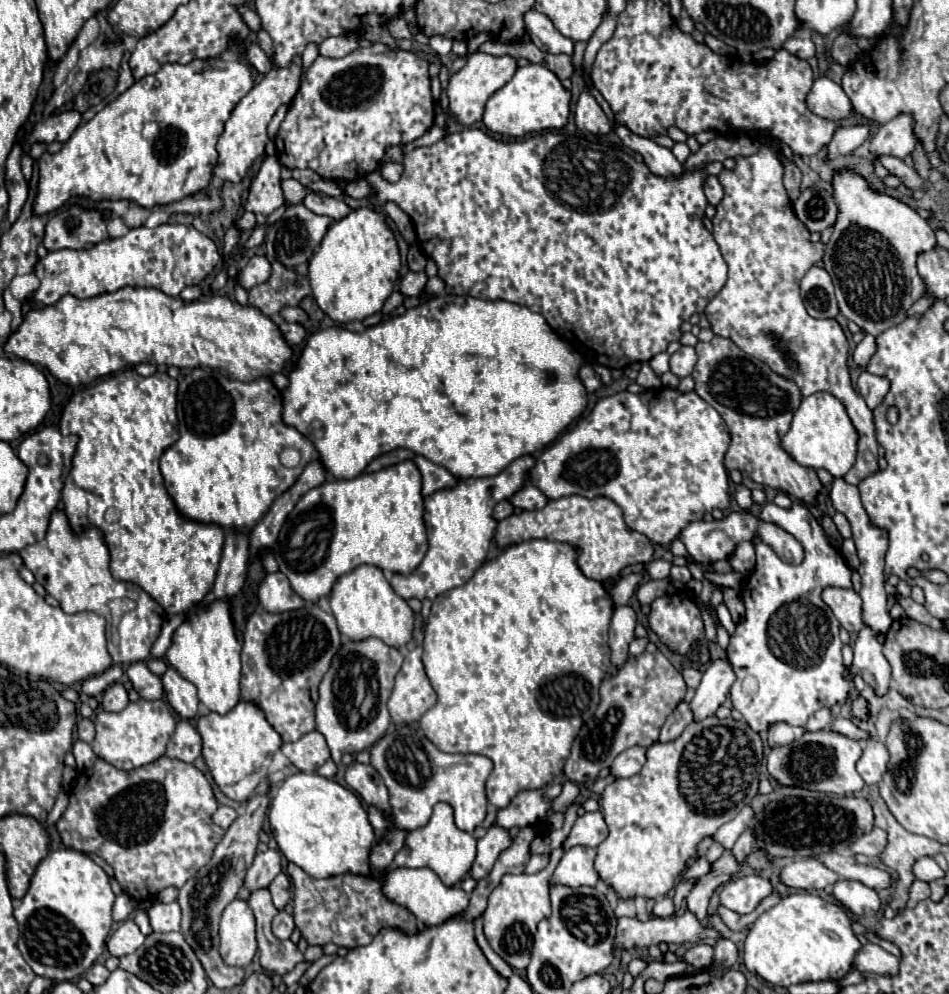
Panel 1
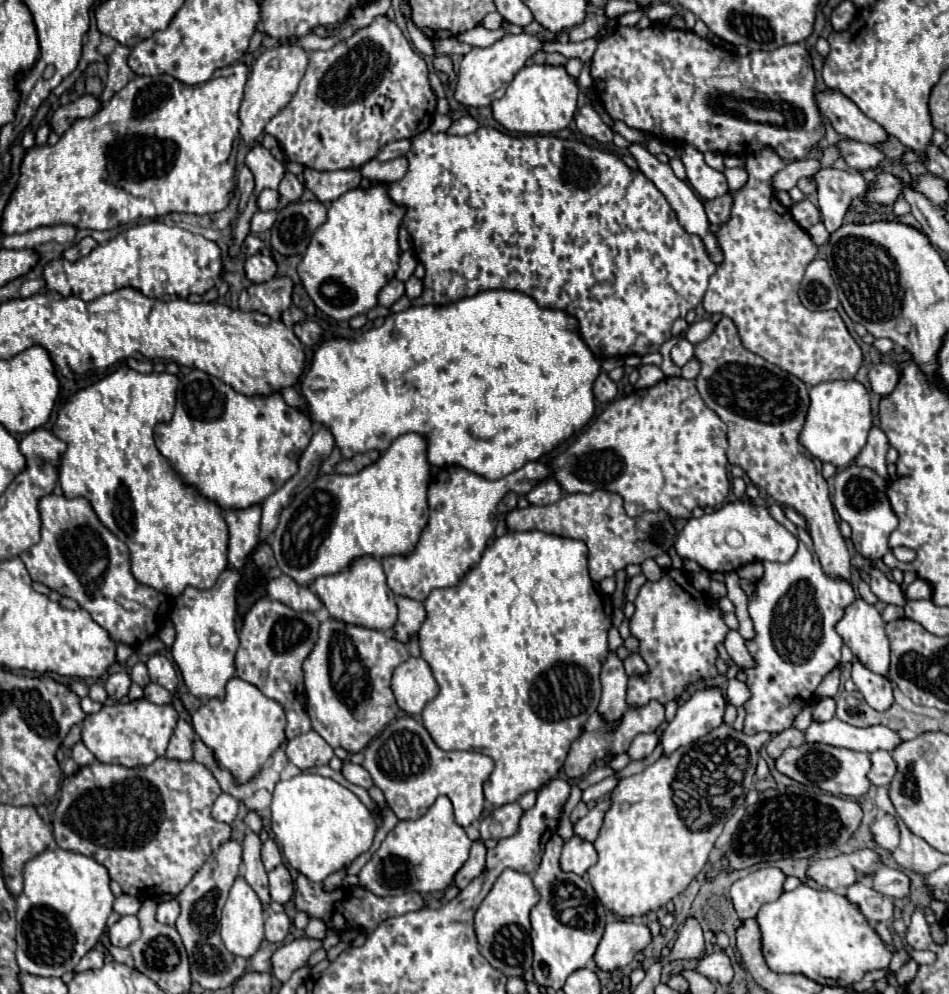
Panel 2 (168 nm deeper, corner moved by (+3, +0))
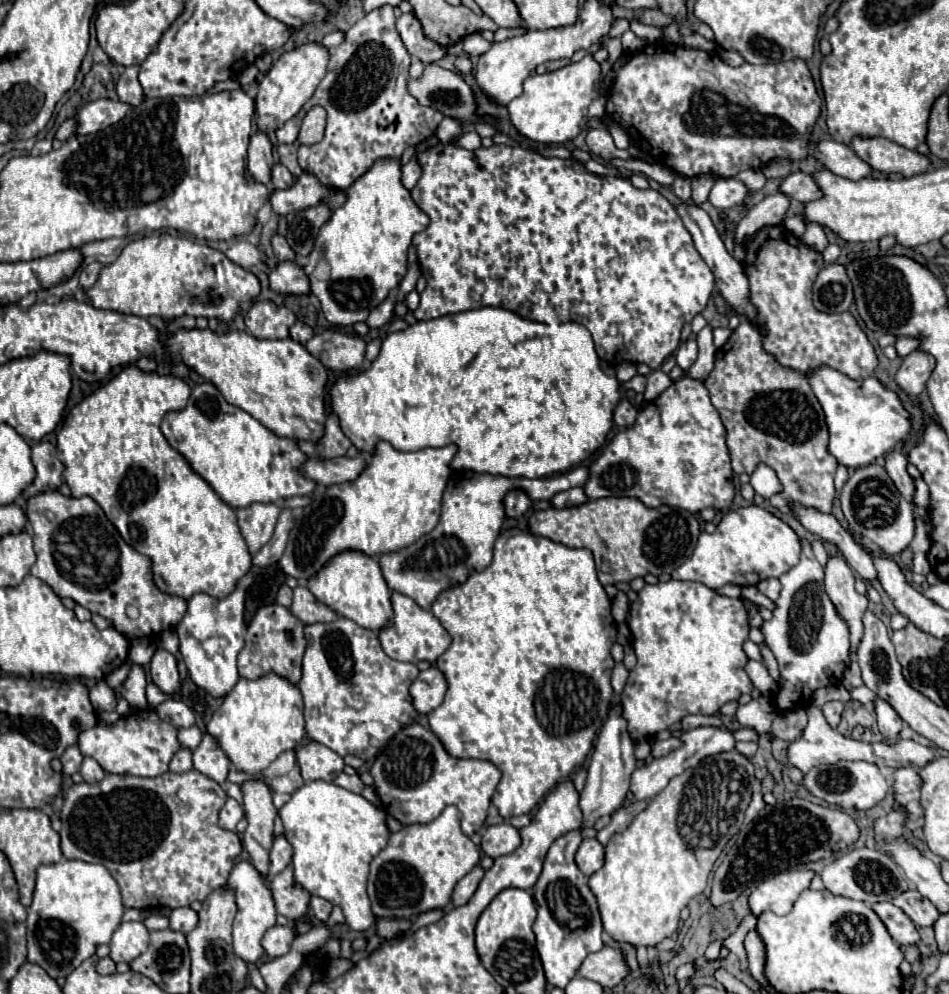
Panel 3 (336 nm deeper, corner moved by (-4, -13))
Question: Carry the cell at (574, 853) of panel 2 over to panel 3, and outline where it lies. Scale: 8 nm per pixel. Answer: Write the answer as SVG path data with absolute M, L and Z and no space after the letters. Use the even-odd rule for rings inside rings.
M585 838L577 850L575 862L585 876L591 876L603 866L603 858L605 858L605 848L597 842L597 838Z

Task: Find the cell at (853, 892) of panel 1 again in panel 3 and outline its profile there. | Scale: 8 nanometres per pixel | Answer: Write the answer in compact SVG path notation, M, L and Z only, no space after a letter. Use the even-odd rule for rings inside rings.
M879 902L879 904L873 904L873 910L883 920L883 924L887 926L889 934L897 944L903 944L903 946L919 944L919 932L915 924L901 908L897 908L891 902Z

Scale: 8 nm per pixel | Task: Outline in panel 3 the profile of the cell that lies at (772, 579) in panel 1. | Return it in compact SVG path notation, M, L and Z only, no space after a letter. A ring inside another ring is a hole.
M803 542L803 552L801 552L799 564L793 566L789 572L785 572L779 580L781 580L783 590L781 590L781 596L775 600L777 608L773 610L773 618L761 626L761 632L765 636L767 646L771 648L771 652L775 654L775 658L779 662L783 684L779 686L781 700L775 700L775 704L781 712L785 712L785 710L793 710L793 708L805 708L809 704L811 692L821 682L831 684L835 680L835 684L839 684L841 678L843 678L843 672L845 672L845 668L849 666L851 660L849 660L849 628L839 618L835 606L831 604L829 596L825 594L823 568L815 560L809 542Z

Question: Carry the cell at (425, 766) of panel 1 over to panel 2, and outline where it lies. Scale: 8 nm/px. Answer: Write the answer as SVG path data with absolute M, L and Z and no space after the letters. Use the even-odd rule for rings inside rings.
M408 715L386 725L386 729L364 749L364 757L366 761L362 765L366 765L374 785L382 789L388 807L400 821L422 817L440 795L446 795L452 801L460 827L468 827L480 819L484 809L482 785L494 769L490 757L474 751L442 751L424 725Z

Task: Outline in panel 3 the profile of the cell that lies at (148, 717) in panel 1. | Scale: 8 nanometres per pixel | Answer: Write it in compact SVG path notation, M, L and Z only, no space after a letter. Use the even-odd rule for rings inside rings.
M143 710L119 718L115 724L97 724L95 728L79 732L79 750L83 756L95 758L105 772L131 774L131 776L159 776L167 772L169 760L181 748L177 728L161 720L155 712Z

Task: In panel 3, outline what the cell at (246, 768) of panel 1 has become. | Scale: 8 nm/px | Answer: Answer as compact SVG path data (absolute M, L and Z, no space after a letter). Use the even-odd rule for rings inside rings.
M275 672L257 680L241 678L207 722L207 732L217 738L237 770L245 774L259 774L281 752L293 750L305 738L301 690Z

